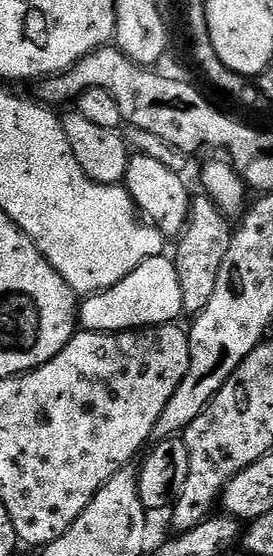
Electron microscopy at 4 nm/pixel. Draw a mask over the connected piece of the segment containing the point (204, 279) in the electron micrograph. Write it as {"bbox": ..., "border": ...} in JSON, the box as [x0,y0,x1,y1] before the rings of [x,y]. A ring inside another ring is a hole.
{"bbox":[175,192,235,312],"border":[[[204,192],[198,194],[198,198],[196,195],[192,199],[189,223],[179,236],[175,253],[179,284],[183,288],[183,304],[189,312],[200,312],[211,301],[215,284],[219,284],[219,268],[223,268],[223,260],[229,251],[235,229],[234,223],[229,223],[232,222],[230,215],[221,210],[213,198]]]}

